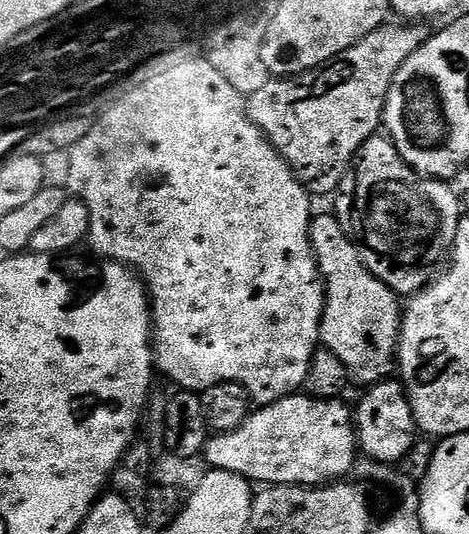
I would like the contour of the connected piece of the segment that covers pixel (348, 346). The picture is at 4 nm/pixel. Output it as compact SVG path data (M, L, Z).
M316 213L312 217L311 247L325 291L323 323L319 326L322 349L333 352L345 364L348 379L352 383L360 382L363 388L390 379L397 366L400 299L394 290L369 272L334 213Z

